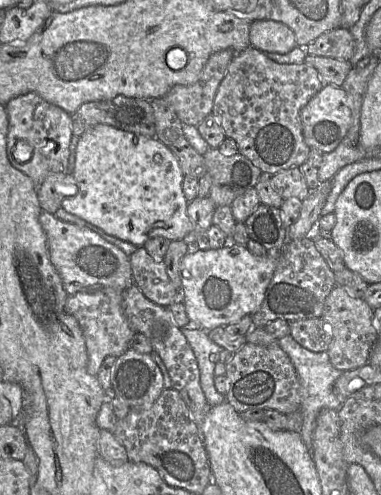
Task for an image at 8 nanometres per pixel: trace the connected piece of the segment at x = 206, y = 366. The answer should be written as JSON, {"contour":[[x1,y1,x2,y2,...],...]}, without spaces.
{"contour":[[181,329,197,360,200,372,200,385,210,406,219,405,227,401,226,396,220,394,214,386,214,369,220,360,222,347,214,343,203,329]]}

